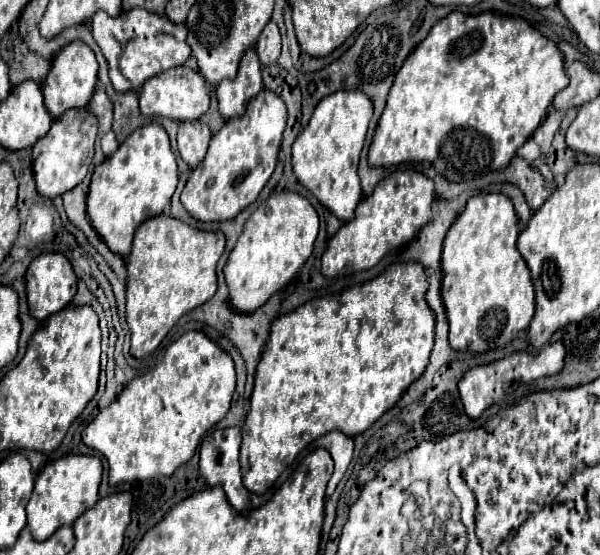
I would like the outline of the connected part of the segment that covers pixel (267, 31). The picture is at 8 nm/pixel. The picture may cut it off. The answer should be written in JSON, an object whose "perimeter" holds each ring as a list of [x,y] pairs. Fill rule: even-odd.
{"perimeter":[[[270,21],[270,23],[264,27],[264,31],[262,31],[262,35],[260,35],[258,43],[256,43],[256,51],[258,51],[260,63],[262,63],[262,65],[274,63],[274,61],[278,59],[278,55],[280,55],[280,47],[282,47],[282,43],[280,43],[278,25],[276,25],[274,21]]]}

